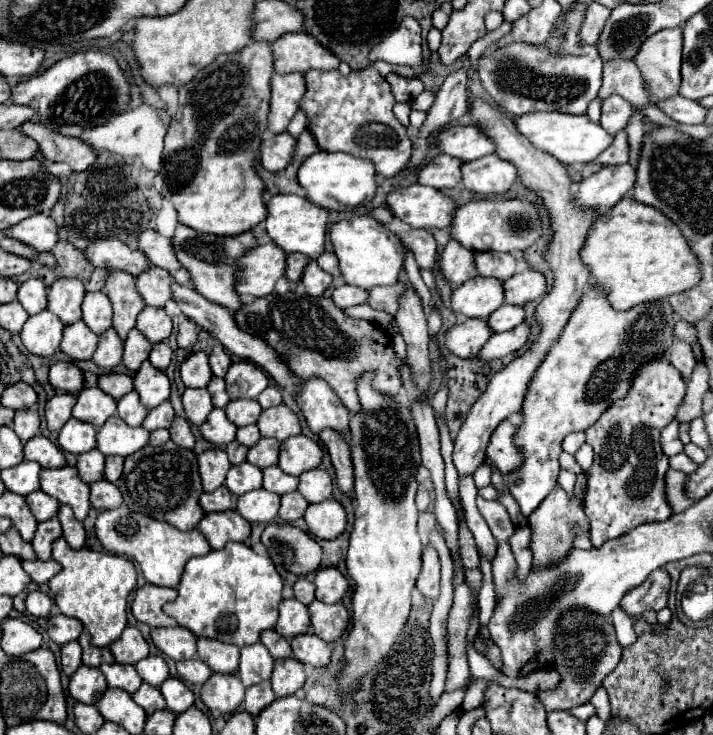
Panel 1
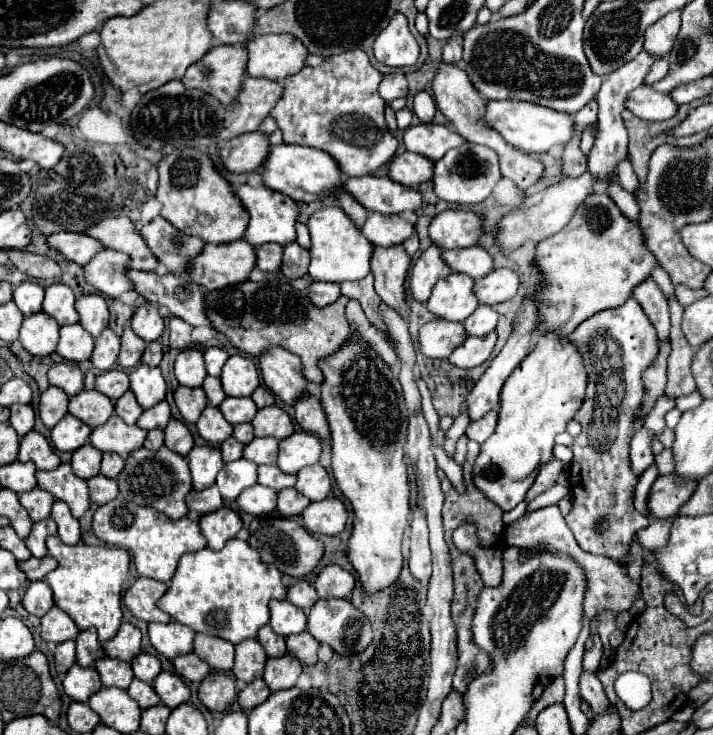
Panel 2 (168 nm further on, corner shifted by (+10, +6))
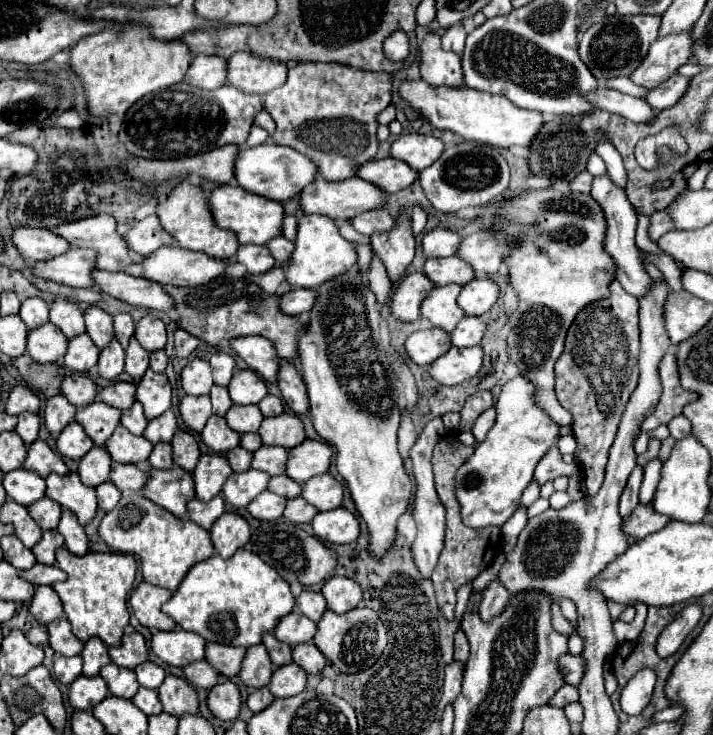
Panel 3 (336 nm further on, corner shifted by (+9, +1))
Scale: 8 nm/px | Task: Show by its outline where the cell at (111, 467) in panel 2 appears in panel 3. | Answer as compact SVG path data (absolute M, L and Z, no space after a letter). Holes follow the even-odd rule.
M113 463L111 467L111 483L117 489L133 489L133 491L141 491L145 487L145 483L149 481L149 473L139 469L137 465L121 465L121 463Z

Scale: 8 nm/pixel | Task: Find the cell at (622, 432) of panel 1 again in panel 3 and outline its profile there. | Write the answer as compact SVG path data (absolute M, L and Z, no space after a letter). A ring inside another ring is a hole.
M617 281L609 283L611 295L583 307L571 323L565 351L555 365L555 393L563 409L573 415L573 435L579 445L579 467L587 485L587 495L595 495L603 483L609 449L613 445L623 407L637 387L639 367L639 317L637 299L627 295Z

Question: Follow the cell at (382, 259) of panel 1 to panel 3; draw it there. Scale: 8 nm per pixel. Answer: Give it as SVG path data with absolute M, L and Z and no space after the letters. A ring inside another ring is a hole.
M299 215L297 223L297 237L295 237L295 251L291 253L289 261L275 263L283 269L285 281L291 287L317 287L319 283L325 283L327 279L333 279L335 275L343 275L343 271L349 271L357 265L357 251L355 245L345 241L333 219L327 219L323 215Z

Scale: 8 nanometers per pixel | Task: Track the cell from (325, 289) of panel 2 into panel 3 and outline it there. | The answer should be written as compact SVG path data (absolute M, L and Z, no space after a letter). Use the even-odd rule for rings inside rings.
M291 289L279 299L281 311L287 311L287 315L305 315L311 309L311 303L315 301L315 291L311 289Z

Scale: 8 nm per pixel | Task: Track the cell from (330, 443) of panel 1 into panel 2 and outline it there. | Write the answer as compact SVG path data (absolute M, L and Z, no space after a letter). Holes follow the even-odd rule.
M308 394L306 398L298 400L298 406L294 406L294 410L296 410L294 418L304 430L330 442L330 426L326 420L326 412L316 394Z

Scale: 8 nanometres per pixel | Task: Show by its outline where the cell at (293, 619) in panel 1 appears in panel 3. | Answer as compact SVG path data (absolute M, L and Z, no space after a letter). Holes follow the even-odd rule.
M291 611L289 615L285 615L279 625L275 627L275 637L291 647L299 645L299 643L307 643L315 637L317 633L317 623L313 623L311 619L307 619L301 611Z

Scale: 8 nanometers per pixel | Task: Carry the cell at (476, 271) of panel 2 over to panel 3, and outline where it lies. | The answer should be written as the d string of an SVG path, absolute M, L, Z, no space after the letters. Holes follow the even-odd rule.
M457 255L443 259L427 259L421 273L429 277L435 285L465 285L475 277L471 275L471 267L467 267L467 263L463 263Z

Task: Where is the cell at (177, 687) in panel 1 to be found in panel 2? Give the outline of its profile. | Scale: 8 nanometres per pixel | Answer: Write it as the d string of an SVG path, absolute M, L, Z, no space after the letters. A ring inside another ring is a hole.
M160 672L152 682L152 686L160 694L162 704L168 708L176 708L178 704L184 704L190 700L190 690L186 682L174 672Z

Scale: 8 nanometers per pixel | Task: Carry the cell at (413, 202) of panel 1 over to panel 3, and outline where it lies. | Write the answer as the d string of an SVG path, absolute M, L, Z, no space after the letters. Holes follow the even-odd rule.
M317 177L315 183L309 183L301 193L299 193L301 201L301 209L303 213L311 215L311 213L317 213L317 215L325 215L325 217L331 217L333 221L335 219L353 219L355 215L363 213L363 211L369 211L369 209L375 209L375 207L383 207L385 203L385 193L379 191L379 187L375 187L373 183L367 183L359 177L351 177L351 179L345 179L345 181L339 181L339 183L329 183L327 179L321 179Z

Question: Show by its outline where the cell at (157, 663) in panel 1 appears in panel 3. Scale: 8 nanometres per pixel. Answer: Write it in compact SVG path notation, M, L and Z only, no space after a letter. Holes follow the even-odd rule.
M145 661L141 663L137 669L135 669L135 675L137 675L137 681L141 687L147 687L147 689L157 689L163 679L165 679L165 671L155 665L153 661Z

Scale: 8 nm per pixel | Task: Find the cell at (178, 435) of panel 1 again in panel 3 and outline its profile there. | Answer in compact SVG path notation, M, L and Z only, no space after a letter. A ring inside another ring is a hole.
M177 429L171 445L173 445L175 465L179 465L181 469L185 469L185 471L191 473L195 469L199 457L201 457L201 451L199 451L199 445L197 445L195 437L189 431Z

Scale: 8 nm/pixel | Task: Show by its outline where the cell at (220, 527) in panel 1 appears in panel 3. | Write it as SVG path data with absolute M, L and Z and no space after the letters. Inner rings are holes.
M223 513L211 527L215 551L223 559L229 559L237 549L241 549L249 541L249 537L251 537L249 525L237 513Z

